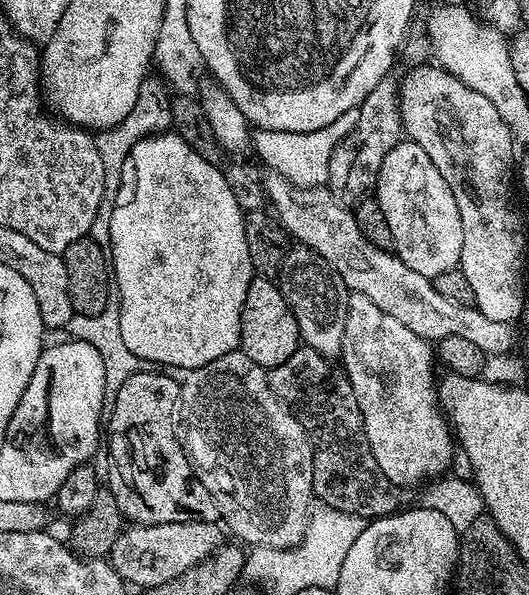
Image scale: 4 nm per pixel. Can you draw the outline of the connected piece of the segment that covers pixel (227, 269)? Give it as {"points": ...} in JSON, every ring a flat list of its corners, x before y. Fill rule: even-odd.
{"points":[[175,131,153,133,142,137,130,151,126,163,120,172,120,190,115,193,116,206,112,214,106,217,108,227,108,244,110,250,110,269,114,274,114,289,120,292,118,304,120,307,120,330,122,331,122,343,134,351,142,359,150,359,153,366,168,367,173,365,179,371,197,369,210,359,218,359,218,355,235,353,240,349,240,320,242,319,242,307,246,303,246,291,250,287,254,276,252,260,250,259,250,247,246,247,246,227,244,226,243,209,238,207,238,199,234,199,234,191,230,191,230,183,226,183,224,169,219,165,211,165,190,143,183,141]]}

